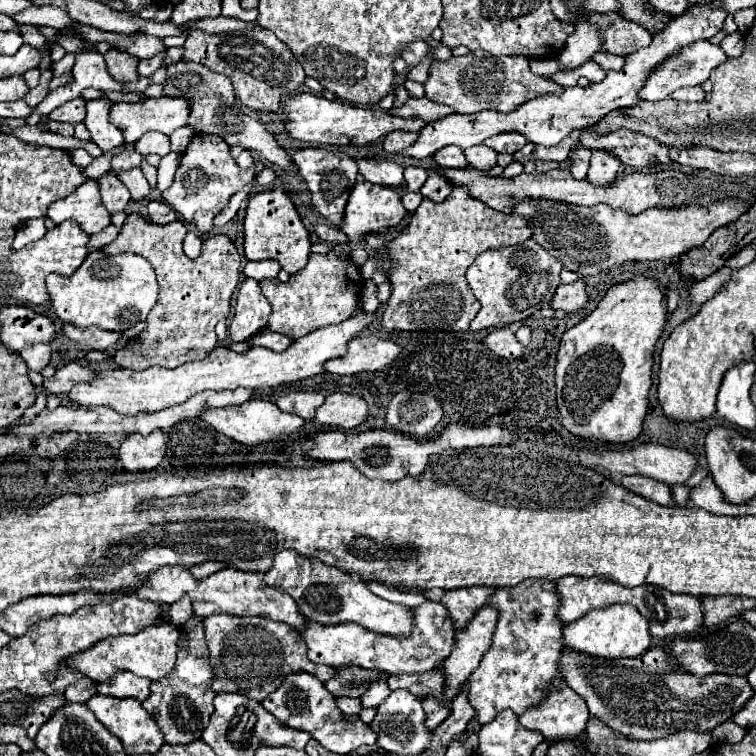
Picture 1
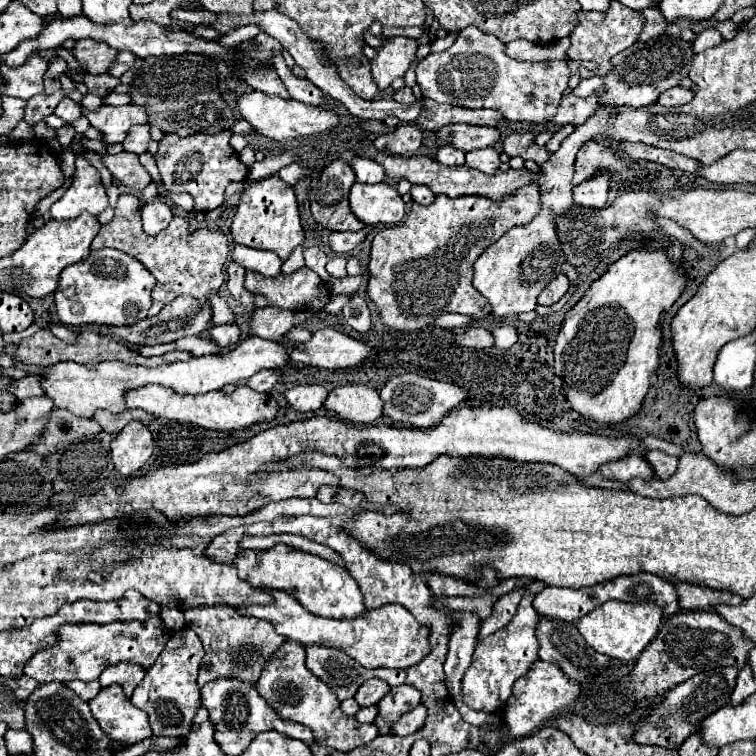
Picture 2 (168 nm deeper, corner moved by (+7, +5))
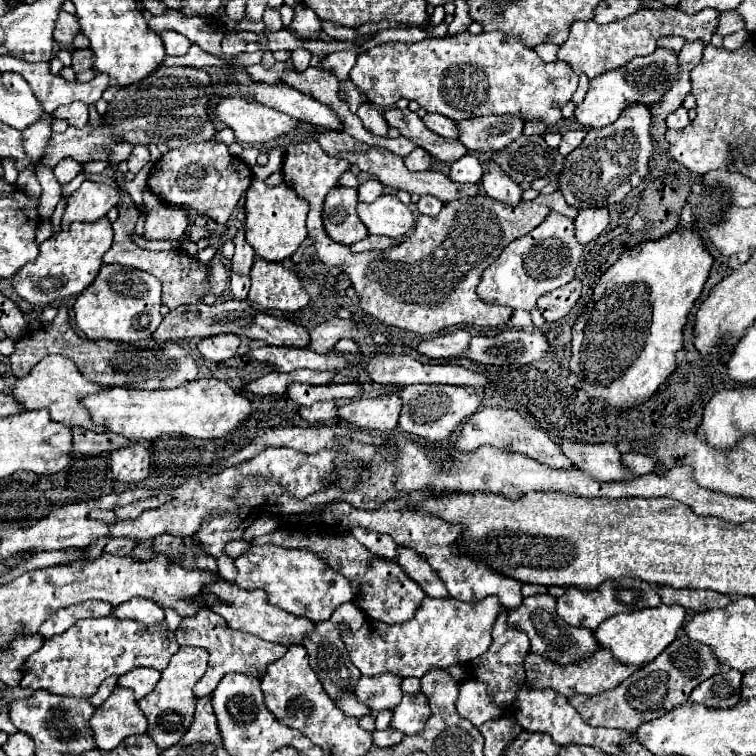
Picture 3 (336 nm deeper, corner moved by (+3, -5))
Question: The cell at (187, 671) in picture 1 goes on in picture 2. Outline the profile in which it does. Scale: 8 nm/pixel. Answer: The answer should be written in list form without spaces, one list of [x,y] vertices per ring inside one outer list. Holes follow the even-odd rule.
[[[192,628],[176,632],[154,666],[146,670],[144,680],[134,688],[132,704],[144,710],[150,718],[150,728],[156,736],[186,736],[192,726],[192,718],[200,706],[200,688],[196,684],[198,668],[204,658],[200,638]]]

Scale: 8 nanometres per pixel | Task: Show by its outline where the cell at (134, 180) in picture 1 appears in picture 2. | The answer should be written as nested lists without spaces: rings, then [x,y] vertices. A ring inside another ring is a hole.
[[[84,156],[76,158],[76,172],[70,188],[64,196],[52,204],[50,214],[54,220],[70,220],[80,212],[98,216],[106,208],[106,192],[100,180],[100,172],[86,162]]]

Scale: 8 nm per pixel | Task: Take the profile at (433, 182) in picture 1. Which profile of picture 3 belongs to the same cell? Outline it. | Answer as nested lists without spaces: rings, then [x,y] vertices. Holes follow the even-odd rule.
[[[422,196],[420,200],[418,200],[418,204],[416,204],[416,208],[418,208],[418,212],[422,212],[422,214],[428,214],[428,216],[438,216],[438,212],[442,210],[442,202],[440,200],[436,200],[434,196]]]

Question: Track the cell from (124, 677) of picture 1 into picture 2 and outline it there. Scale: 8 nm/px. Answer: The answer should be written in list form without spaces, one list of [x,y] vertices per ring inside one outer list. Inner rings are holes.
[[[120,662],[120,664],[114,664],[114,666],[108,666],[102,674],[100,674],[100,684],[102,686],[110,686],[110,684],[120,684],[124,688],[124,694],[130,698],[134,688],[138,686],[138,682],[144,678],[146,670],[140,666],[140,664],[126,664],[126,662]]]

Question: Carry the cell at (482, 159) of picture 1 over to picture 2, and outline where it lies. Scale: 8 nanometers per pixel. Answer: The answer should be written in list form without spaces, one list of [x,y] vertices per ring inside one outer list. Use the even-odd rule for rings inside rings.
[[[480,148],[480,150],[470,150],[466,152],[466,164],[468,168],[476,168],[484,174],[494,174],[500,168],[500,154],[496,148]]]

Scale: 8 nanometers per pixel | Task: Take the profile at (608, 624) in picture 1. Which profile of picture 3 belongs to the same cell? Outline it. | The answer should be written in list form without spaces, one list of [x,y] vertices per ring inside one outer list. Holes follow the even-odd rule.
[[[660,604],[658,608],[646,608],[646,610],[636,610],[636,612],[628,612],[628,614],[616,614],[598,626],[594,630],[594,636],[596,636],[598,644],[602,648],[610,650],[618,662],[638,668],[638,666],[650,664],[678,636],[678,630],[682,628],[684,616],[686,616],[684,608]]]

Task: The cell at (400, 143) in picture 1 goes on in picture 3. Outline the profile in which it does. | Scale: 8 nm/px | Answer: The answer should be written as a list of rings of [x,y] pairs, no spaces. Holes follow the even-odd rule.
[[[416,148],[408,156],[404,156],[404,164],[408,170],[428,170],[430,154],[424,148]]]

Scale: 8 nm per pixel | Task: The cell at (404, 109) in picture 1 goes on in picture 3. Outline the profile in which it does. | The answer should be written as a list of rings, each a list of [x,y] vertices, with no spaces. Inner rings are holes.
[[[482,116],[456,122],[460,140],[466,148],[490,152],[508,146],[522,134],[524,122],[516,116]]]

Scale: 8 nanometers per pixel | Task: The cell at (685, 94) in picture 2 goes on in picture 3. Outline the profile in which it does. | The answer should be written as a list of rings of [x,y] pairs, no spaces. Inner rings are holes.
[[[684,106],[676,108],[676,110],[674,110],[672,114],[668,114],[668,118],[666,118],[666,126],[668,126],[668,128],[676,128],[676,130],[684,128],[688,122],[690,122],[690,116],[688,116],[688,110],[686,110]]]

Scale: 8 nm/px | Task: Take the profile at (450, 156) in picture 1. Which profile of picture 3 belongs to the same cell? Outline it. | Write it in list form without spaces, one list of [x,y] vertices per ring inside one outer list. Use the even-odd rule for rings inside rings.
[[[472,154],[462,156],[460,160],[456,160],[450,166],[450,178],[454,182],[476,182],[478,184],[480,176],[482,176],[482,166],[480,166],[478,158]]]

